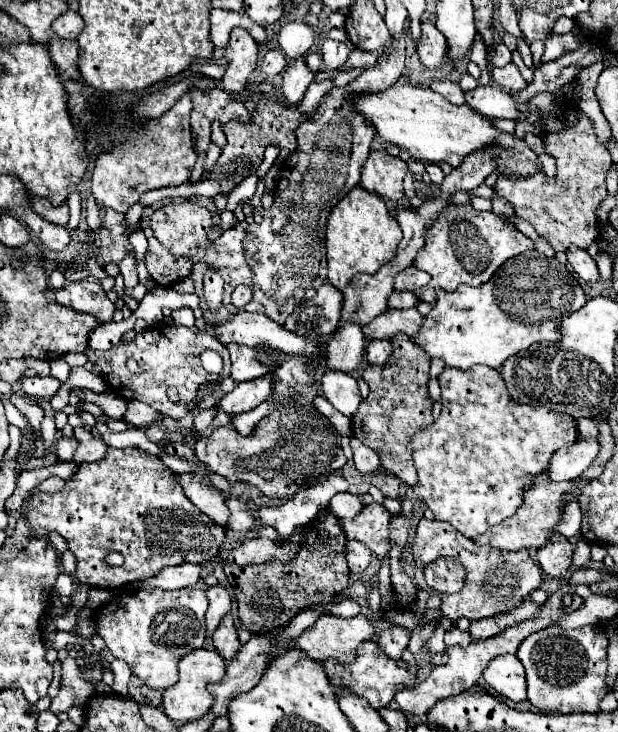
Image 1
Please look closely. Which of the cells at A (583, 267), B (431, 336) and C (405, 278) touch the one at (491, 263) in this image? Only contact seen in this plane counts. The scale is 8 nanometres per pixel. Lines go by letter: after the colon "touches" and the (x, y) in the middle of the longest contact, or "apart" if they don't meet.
A: apart
B: touches (479, 284)
C: touches (426, 272)

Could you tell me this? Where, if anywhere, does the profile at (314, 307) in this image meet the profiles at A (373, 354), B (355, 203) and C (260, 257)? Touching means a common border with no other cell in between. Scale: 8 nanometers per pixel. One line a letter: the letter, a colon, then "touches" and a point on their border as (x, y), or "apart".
A: apart
B: touches (333, 286)
C: touches (302, 301)

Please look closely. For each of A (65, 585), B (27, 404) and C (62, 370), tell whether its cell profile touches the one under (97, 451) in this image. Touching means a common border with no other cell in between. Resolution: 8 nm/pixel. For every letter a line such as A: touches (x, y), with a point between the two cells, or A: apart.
A: apart
B: apart
C: apart

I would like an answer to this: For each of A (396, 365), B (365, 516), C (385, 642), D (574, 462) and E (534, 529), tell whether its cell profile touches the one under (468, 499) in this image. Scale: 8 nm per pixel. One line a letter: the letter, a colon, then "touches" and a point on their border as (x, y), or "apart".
A: touches (412, 453)
B: apart
C: apart
D: touches (552, 457)
E: touches (516, 509)

